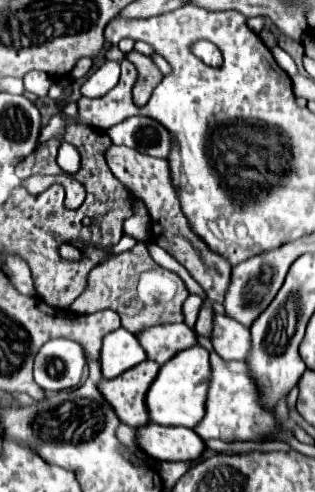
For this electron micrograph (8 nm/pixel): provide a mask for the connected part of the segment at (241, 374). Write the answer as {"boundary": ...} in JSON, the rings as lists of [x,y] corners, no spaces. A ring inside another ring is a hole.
{"boundary":[[[210,351],[210,385],[206,393],[206,413],[202,421],[194,427],[196,435],[202,439],[222,439],[222,441],[250,441],[268,439],[280,441],[280,431],[272,411],[266,411],[258,403],[258,389],[248,373],[244,361],[224,361],[220,355]]]}

